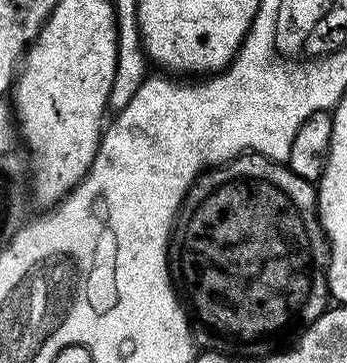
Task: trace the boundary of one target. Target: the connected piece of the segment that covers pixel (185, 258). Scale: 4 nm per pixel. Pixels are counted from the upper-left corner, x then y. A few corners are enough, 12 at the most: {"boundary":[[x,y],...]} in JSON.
{"boundary":[[263,152],[195,179],[167,265],[200,347],[329,309],[316,187]]}

